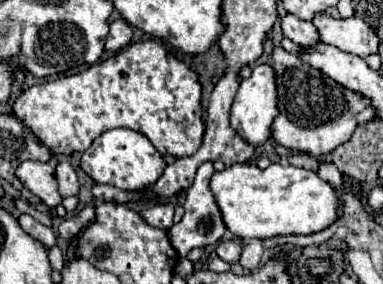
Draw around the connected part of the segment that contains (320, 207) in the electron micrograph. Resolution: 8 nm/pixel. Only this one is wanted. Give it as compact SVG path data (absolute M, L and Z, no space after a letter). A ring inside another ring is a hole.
M232 164L222 172L212 174L210 190L222 212L226 228L242 240L312 234L338 218L336 192L320 180L318 174L292 164L270 164L266 170L260 170L256 164Z

